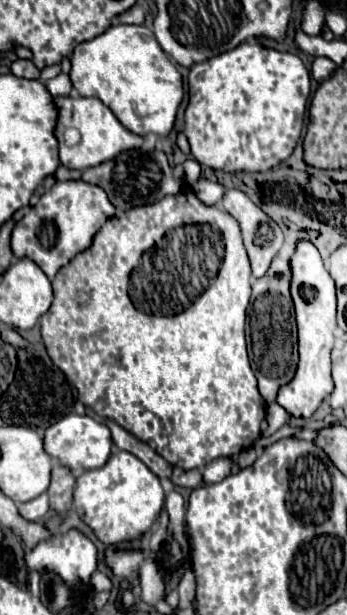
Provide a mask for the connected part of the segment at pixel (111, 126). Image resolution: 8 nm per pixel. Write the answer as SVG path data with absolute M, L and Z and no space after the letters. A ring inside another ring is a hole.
M53 98L53 104L57 108L57 124L55 124L55 138L59 142L59 160L65 168L71 170L85 170L91 166L99 166L101 162L107 162L115 158L119 152L127 148L139 148L141 146L141 136L129 132L117 118L115 114L99 100L99 98ZM69 129L76 129L80 134L79 144L67 144L65 133Z

